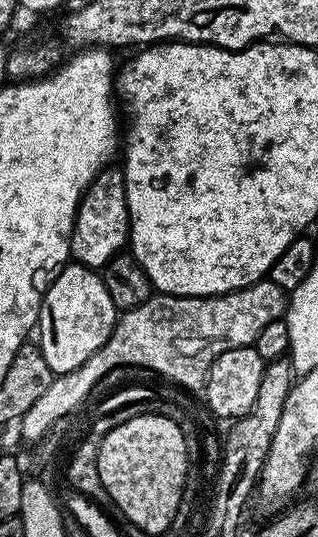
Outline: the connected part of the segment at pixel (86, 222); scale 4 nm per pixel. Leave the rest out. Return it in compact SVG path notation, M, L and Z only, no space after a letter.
M113 168L102 169L81 196L69 244L69 256L76 264L86 265L87 268L98 271L104 270L106 263L129 245L125 174L120 168Z

